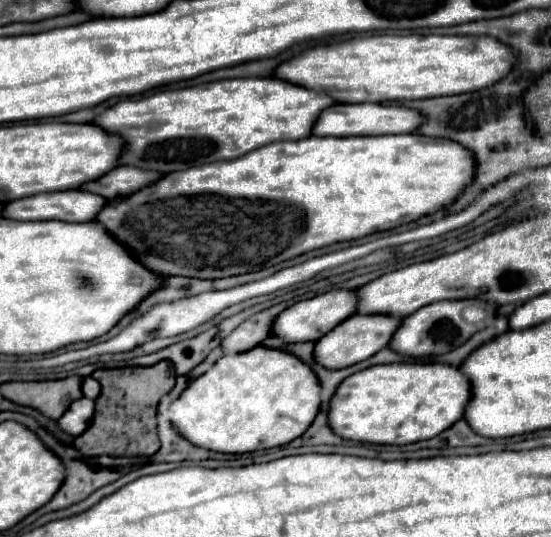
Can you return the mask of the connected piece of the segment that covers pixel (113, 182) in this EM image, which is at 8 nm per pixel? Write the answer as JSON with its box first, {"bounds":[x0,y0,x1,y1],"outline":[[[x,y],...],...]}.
{"bounds":[79,167,163,199],"outline":[[[115,167],[113,173],[105,173],[101,179],[89,181],[87,185],[81,185],[79,189],[97,193],[105,199],[113,199],[113,197],[123,197],[125,193],[133,193],[141,189],[141,185],[155,181],[157,177],[163,177],[163,173],[143,171],[137,167]]]}

